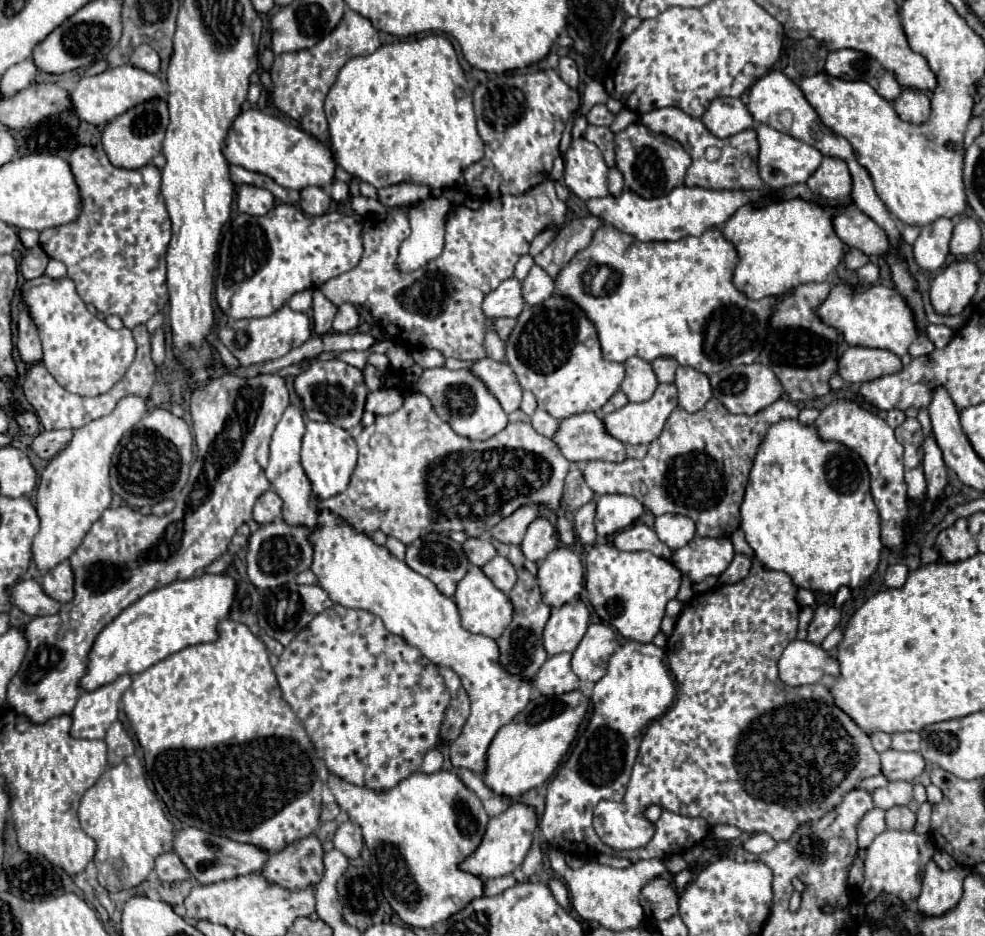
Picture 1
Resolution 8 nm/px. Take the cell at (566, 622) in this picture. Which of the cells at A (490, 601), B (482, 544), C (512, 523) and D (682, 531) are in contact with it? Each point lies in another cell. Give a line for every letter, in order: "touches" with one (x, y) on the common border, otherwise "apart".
A: apart
B: apart
C: apart
D: apart

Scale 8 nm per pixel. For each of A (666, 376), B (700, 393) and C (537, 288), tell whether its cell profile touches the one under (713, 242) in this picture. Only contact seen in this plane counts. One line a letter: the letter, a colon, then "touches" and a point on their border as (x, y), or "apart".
A: touches (666, 356)
B: touches (695, 369)
C: touches (553, 285)

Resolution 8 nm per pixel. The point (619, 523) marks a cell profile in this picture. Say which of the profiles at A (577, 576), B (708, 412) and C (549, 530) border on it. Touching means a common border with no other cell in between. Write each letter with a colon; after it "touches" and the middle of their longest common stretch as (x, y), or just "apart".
A: apart
B: touches (624, 494)
C: apart

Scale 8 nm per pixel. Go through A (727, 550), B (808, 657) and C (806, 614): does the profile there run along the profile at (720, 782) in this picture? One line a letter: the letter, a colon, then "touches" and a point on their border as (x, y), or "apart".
A: touches (732, 545)
B: touches (779, 675)
C: touches (798, 622)

